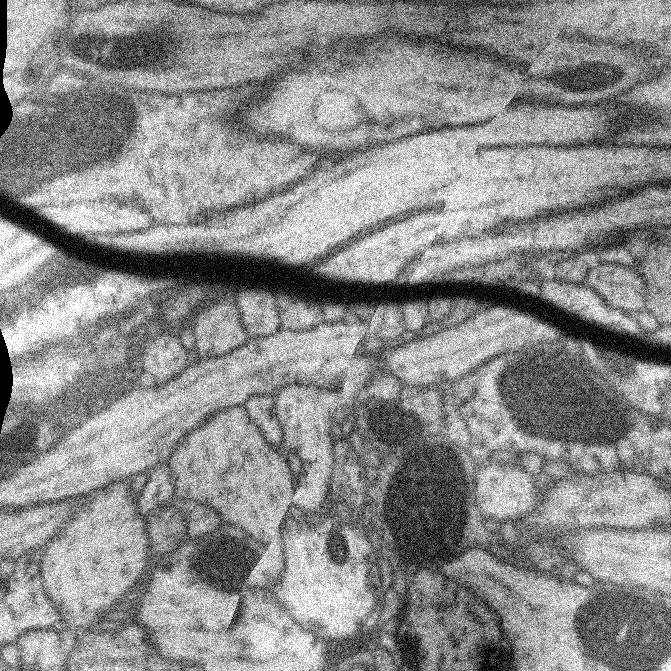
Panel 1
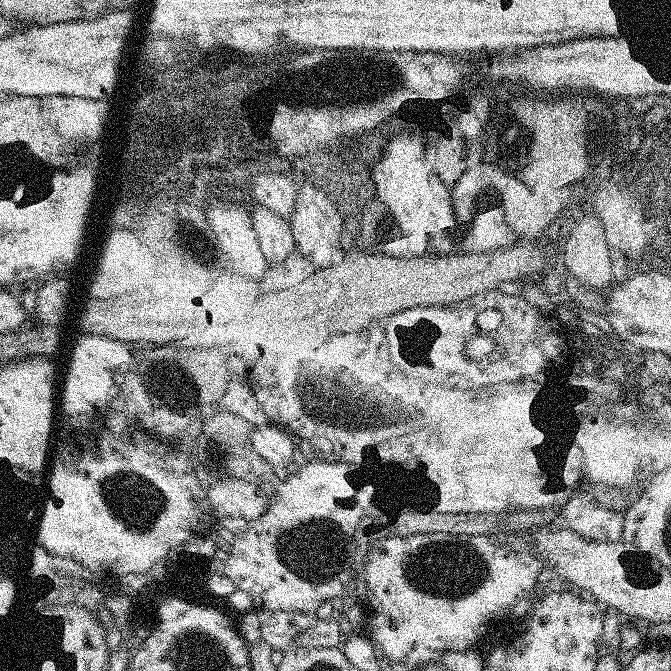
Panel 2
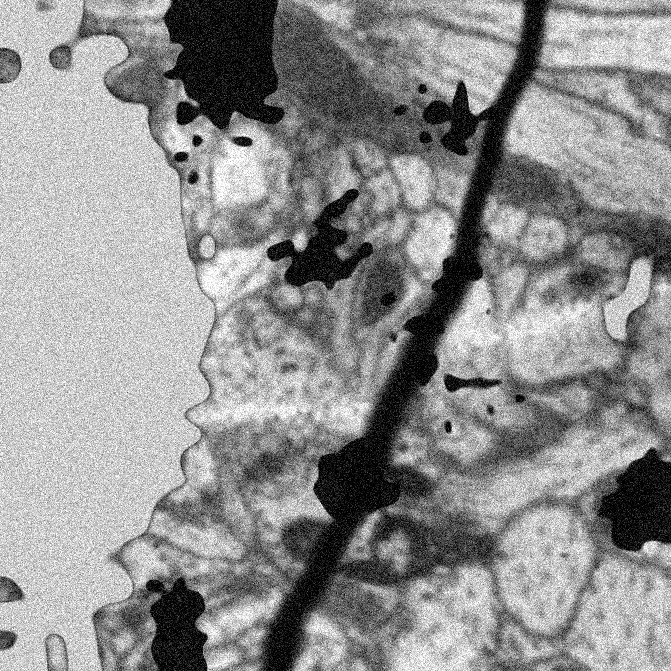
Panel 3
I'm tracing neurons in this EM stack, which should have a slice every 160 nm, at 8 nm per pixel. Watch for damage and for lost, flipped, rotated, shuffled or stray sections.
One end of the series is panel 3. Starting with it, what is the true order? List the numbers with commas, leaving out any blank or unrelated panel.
3, 2, 1

